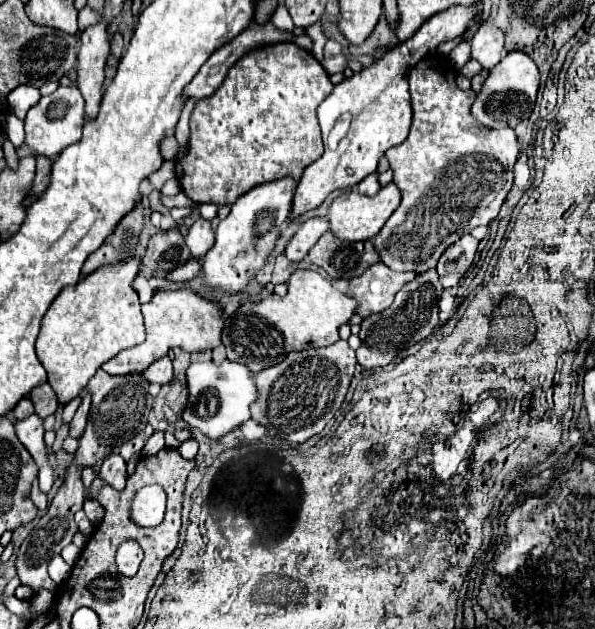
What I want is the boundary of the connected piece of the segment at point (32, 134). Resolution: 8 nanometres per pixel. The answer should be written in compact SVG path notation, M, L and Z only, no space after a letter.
M58 87L52 95L42 97L34 107L30 107L24 129L26 129L26 145L32 149L34 157L44 155L54 159L64 147L80 141L80 129L84 121L84 99L80 99L78 87Z

